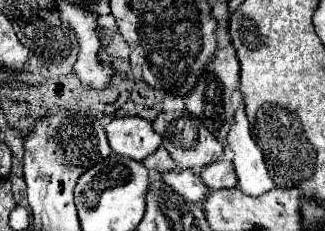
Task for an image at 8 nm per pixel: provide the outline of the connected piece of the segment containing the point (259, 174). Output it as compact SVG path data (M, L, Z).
M244 107L234 113L234 125L228 133L228 145L234 151L232 163L236 171L236 189L248 195L262 195L268 193L268 189L276 189L276 183L268 175L262 151L250 135Z

